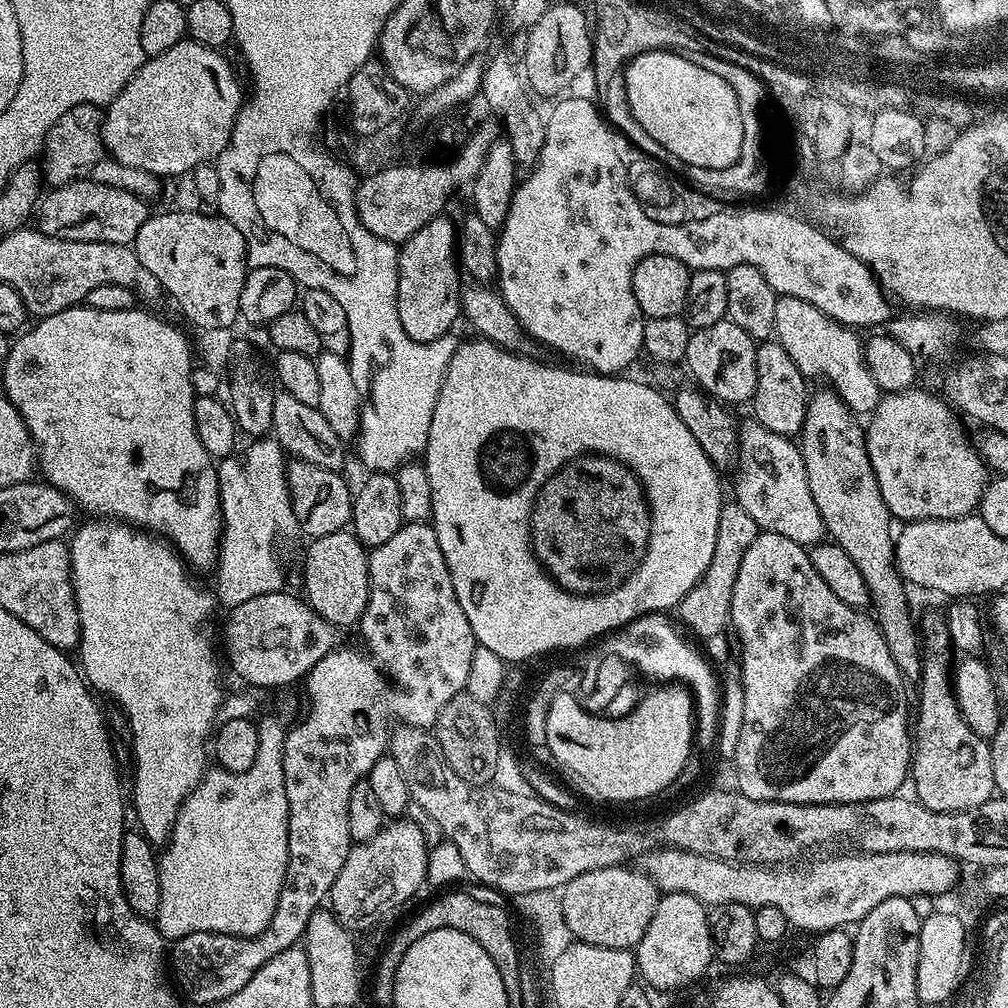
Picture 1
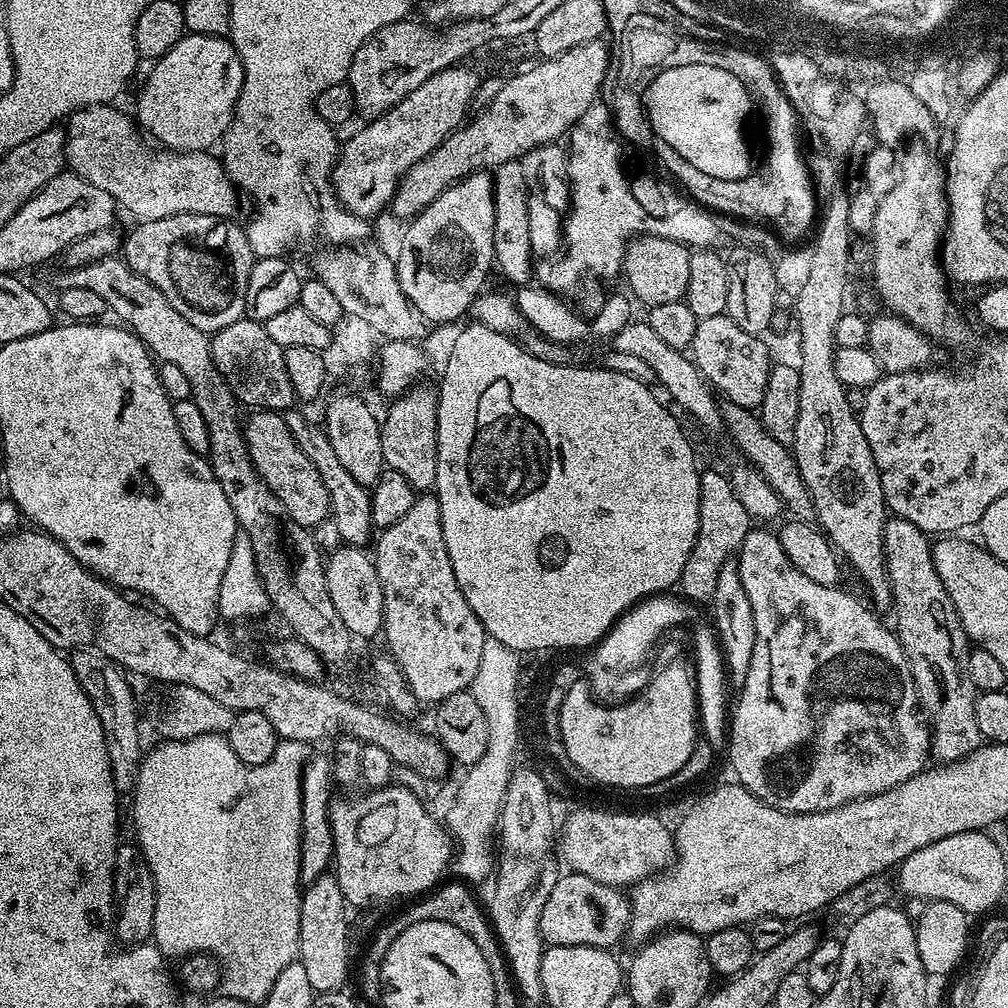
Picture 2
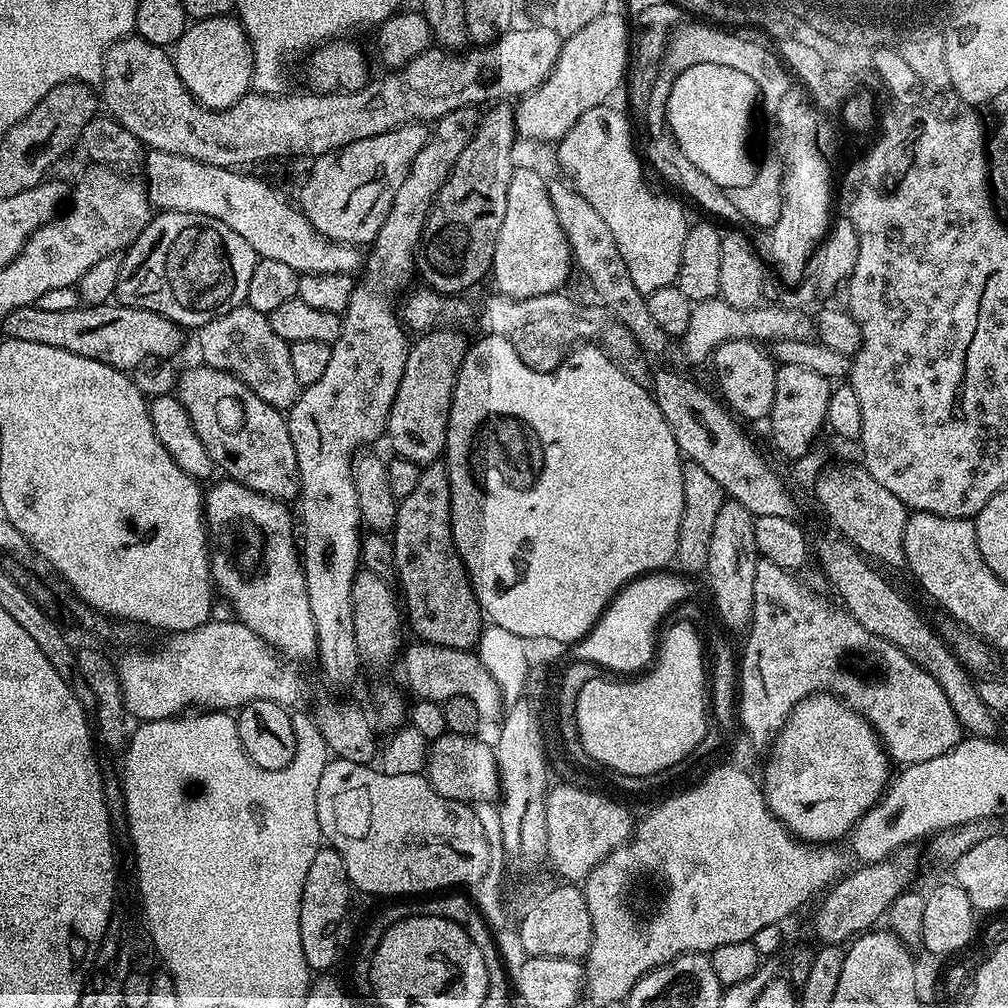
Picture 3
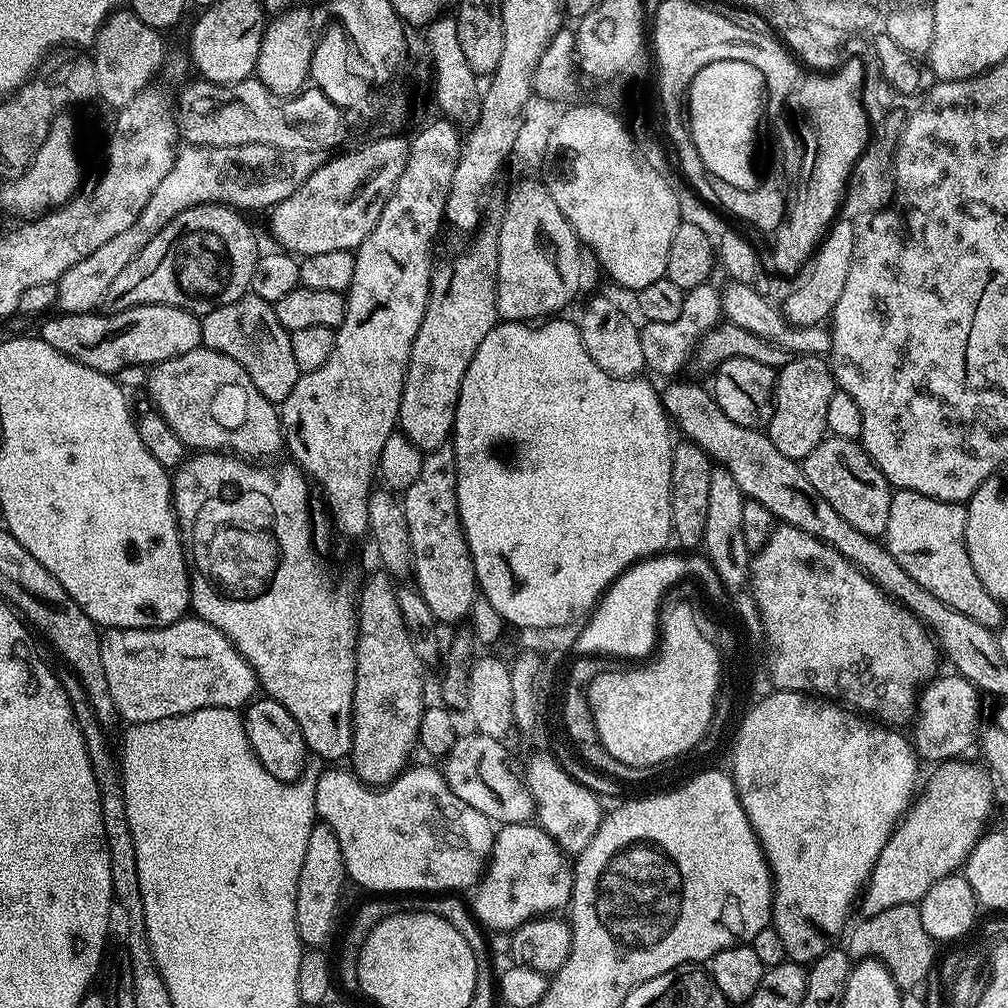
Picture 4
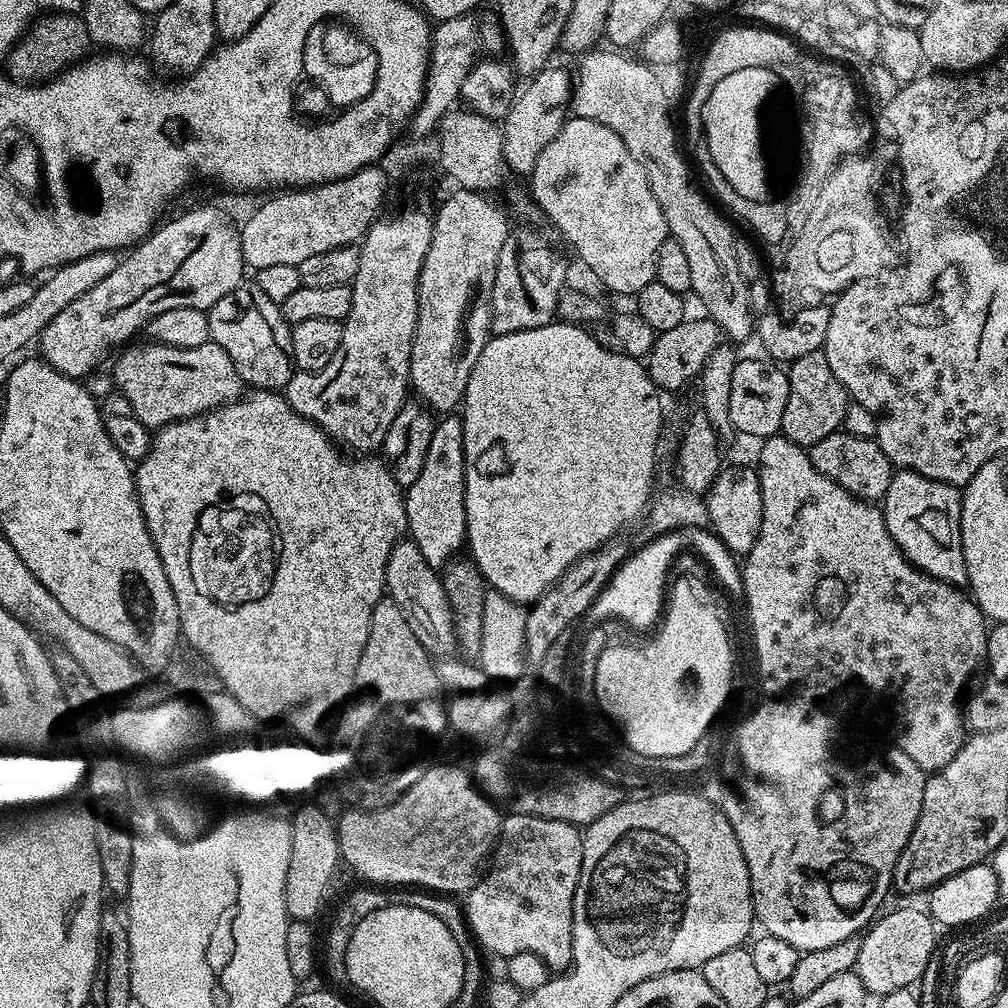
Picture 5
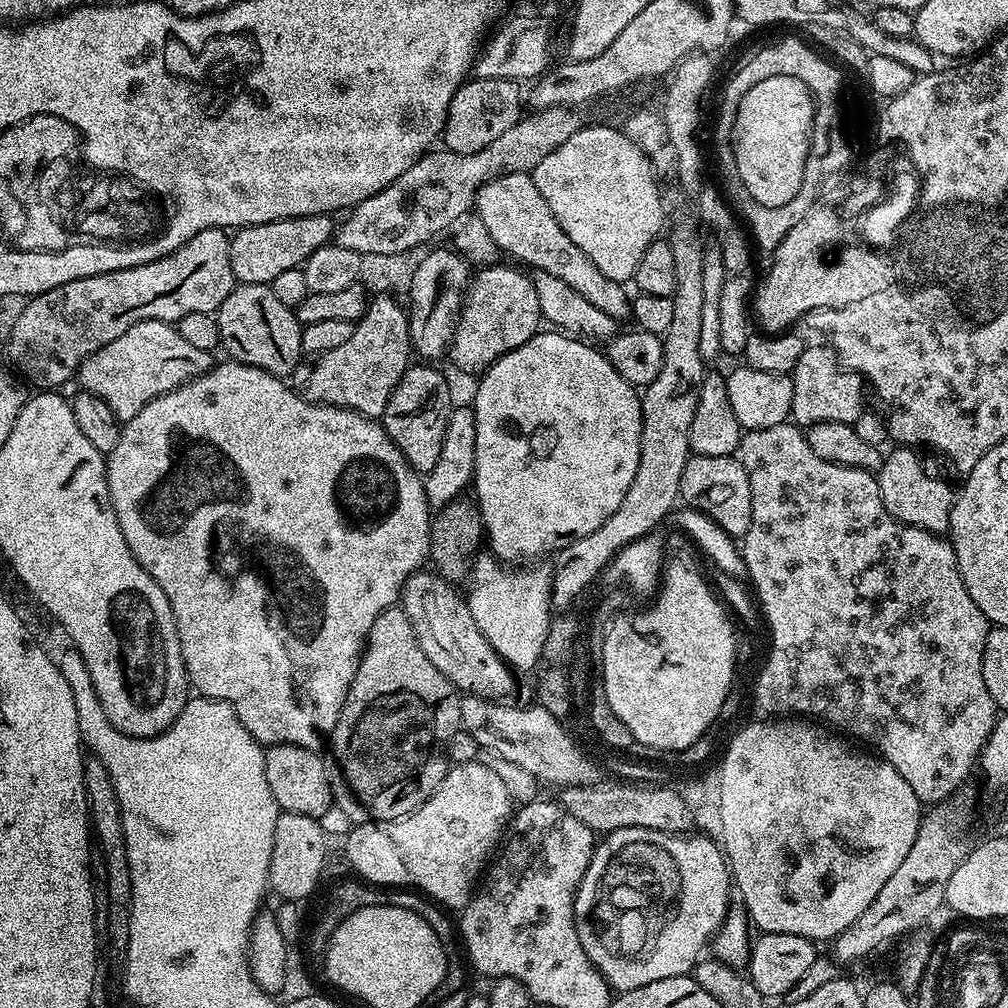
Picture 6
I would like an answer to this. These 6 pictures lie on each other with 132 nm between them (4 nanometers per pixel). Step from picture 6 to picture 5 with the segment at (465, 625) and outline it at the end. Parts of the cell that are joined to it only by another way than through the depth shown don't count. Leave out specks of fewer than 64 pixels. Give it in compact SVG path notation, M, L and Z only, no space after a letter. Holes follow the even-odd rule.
M411 538L398 541L394 550L390 550L384 583L387 595L396 603L398 610L406 614L406 622L410 622L414 638L418 638L418 642L422 642L422 646L433 657L451 657L455 653L452 651L457 651L458 637L441 573L432 568L426 558L422 558L422 550L418 550Z

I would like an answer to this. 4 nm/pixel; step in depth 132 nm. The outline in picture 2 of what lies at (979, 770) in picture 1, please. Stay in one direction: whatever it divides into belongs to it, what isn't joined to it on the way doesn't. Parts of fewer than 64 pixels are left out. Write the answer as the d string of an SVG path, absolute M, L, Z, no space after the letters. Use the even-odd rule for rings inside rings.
M898 515L885 519L884 557L896 608L894 631L912 668L916 693L932 734L931 759L960 760L982 744L978 718L974 718L978 689L970 678L968 635L946 586L942 586L942 578L938 578L938 570L934 570L929 533Z

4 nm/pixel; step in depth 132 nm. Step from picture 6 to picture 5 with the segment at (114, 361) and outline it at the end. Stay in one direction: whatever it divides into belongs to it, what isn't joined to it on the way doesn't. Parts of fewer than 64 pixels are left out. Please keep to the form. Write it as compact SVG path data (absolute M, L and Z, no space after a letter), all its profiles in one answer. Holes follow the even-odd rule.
M209 342L193 348L179 348L143 343L125 347L110 371L115 391L131 402L134 414L149 430L159 430L167 424L189 420L191 416L202 416L223 404L233 404L245 391L244 381L222 346Z

